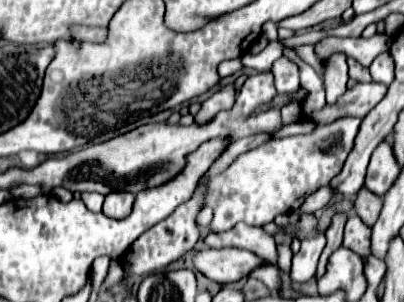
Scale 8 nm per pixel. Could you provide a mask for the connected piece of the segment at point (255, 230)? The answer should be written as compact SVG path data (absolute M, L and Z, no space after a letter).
M238 223L234 225L230 231L224 233L210 233L204 243L208 247L238 247L238 249L246 249L252 251L254 255L258 255L262 261L276 265L278 263L278 253L276 253L276 243L274 239L262 229L262 227L254 227L254 225L246 225L246 223Z

